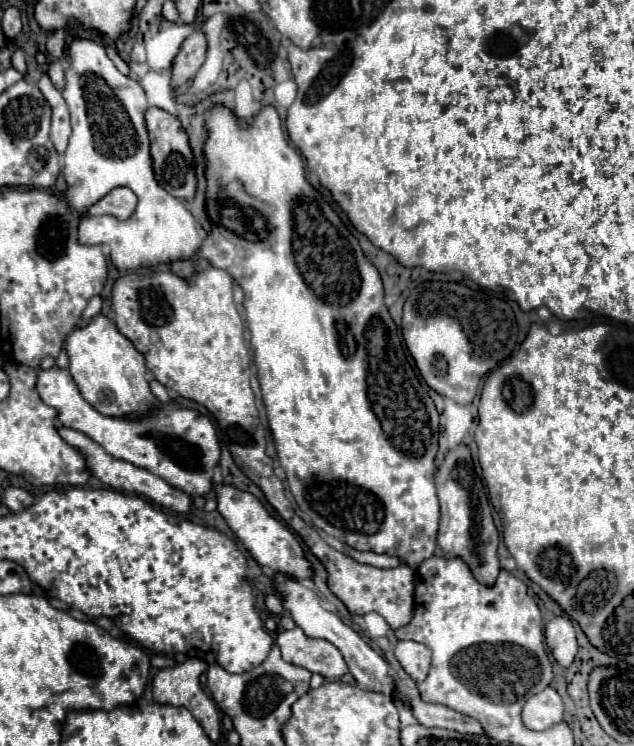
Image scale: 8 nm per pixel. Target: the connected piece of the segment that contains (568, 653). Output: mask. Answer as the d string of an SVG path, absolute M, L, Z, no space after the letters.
M555 616L545 624L545 640L557 664L569 668L577 656L575 628L567 616Z

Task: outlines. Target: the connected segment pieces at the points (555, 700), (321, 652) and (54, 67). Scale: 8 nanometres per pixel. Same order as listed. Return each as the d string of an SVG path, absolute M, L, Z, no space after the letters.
M553 688L531 696L523 706L523 724L529 730L547 730L563 720L563 702Z
M301 628L281 630L277 634L277 644L285 662L307 668L323 678L339 678L347 674L347 664L341 652L327 640L307 638Z
M51 62L47 66L47 74L49 74L49 78L51 78L51 82L53 82L53 86L57 90L65 88L65 72L63 72L63 68L61 68L59 62Z

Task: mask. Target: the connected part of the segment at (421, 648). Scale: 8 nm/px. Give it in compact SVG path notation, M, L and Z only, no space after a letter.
M399 640L395 646L395 658L415 682L423 682L427 678L431 666L431 650L425 644Z

